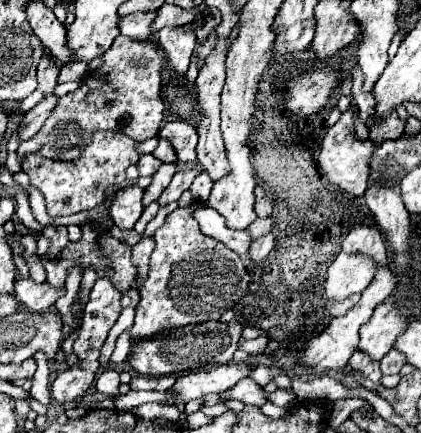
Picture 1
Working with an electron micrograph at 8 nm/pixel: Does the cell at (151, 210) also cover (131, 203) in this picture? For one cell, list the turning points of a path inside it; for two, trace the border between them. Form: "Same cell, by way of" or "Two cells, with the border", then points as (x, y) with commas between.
Two cells, with the border (134, 228), (135, 224), (137, 223), (137, 220), (139, 220), (141, 214), (143, 213), (144, 207)

